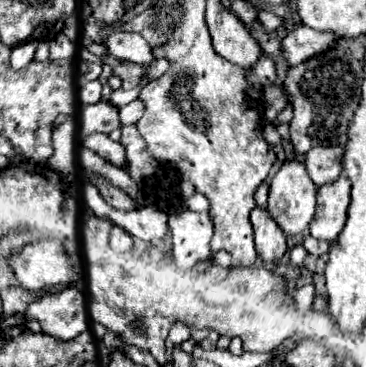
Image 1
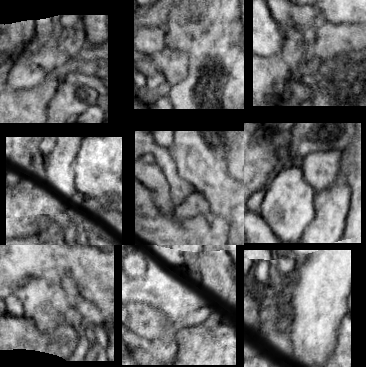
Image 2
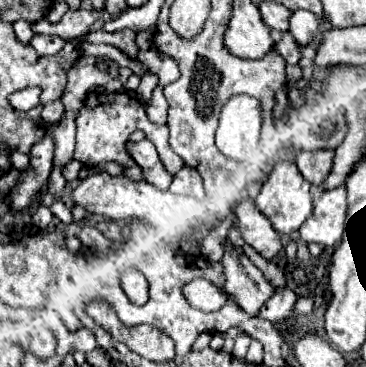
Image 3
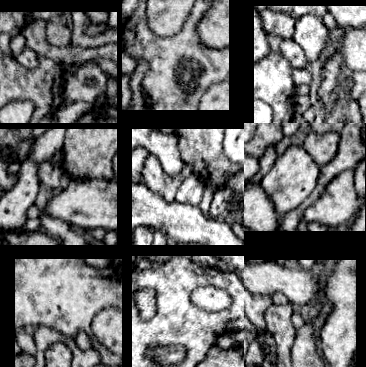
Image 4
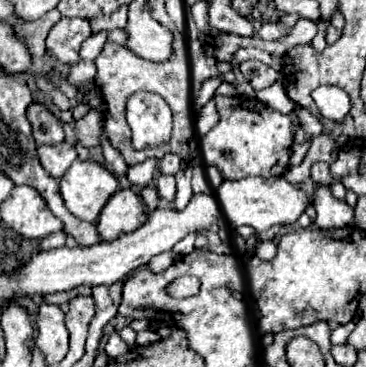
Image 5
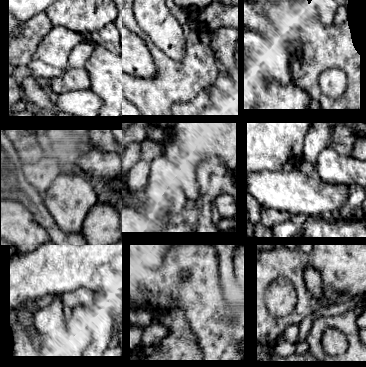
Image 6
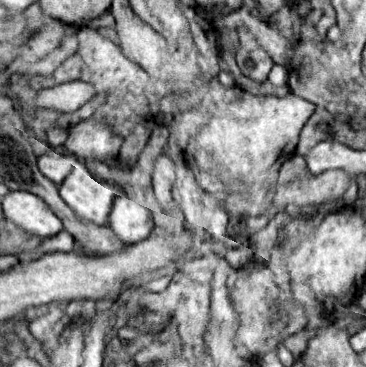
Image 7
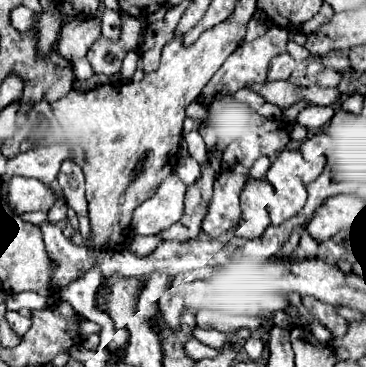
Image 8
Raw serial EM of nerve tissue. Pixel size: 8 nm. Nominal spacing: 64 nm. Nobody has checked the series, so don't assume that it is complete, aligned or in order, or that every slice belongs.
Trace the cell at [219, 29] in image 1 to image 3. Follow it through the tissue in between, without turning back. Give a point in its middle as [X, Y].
[247, 37]

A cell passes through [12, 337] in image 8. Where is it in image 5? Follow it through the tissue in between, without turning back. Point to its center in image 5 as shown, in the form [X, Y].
[347, 355]

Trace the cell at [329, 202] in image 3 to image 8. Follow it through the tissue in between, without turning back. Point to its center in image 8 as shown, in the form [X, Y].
[339, 212]

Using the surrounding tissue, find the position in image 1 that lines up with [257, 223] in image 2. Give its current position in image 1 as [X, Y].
[263, 217]

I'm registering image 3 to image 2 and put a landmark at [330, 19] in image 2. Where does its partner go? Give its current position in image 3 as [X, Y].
[324, 23]

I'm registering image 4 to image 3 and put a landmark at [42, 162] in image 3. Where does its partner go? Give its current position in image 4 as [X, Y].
[33, 175]

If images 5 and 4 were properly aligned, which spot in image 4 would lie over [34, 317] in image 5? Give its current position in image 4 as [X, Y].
[324, 335]

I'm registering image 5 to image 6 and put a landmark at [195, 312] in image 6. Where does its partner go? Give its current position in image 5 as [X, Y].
[197, 317]

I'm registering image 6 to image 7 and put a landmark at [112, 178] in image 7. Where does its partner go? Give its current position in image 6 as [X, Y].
[114, 198]

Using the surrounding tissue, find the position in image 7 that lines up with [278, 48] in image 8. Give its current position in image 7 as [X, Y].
[86, 49]

